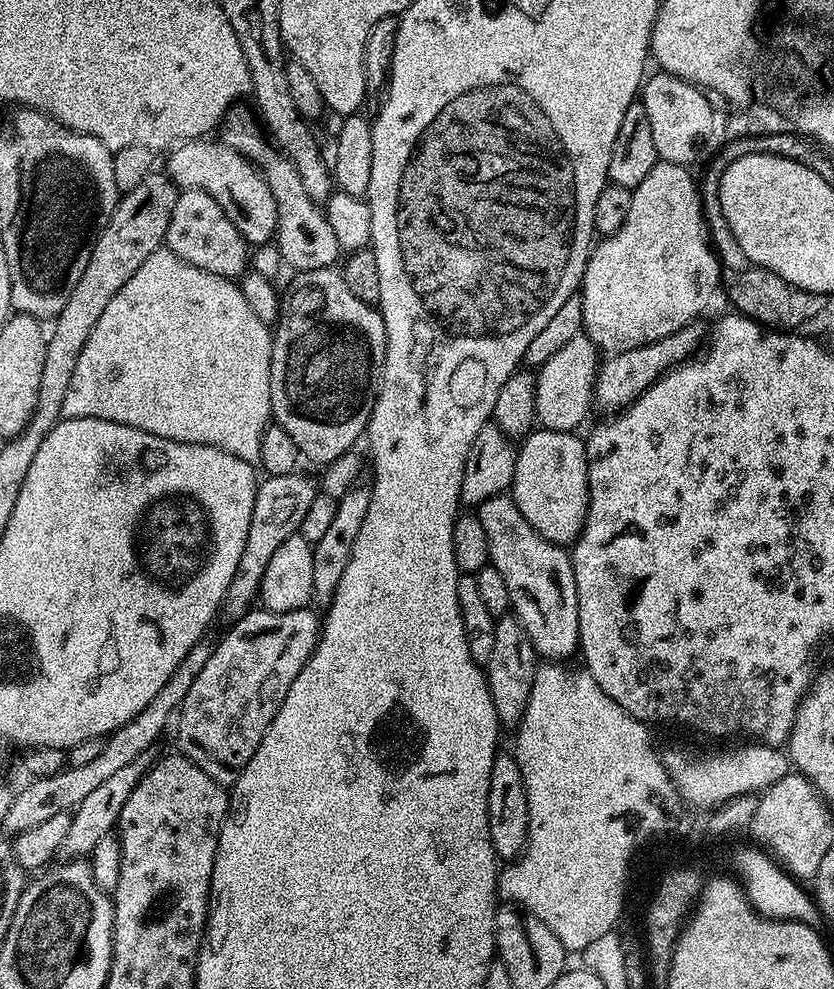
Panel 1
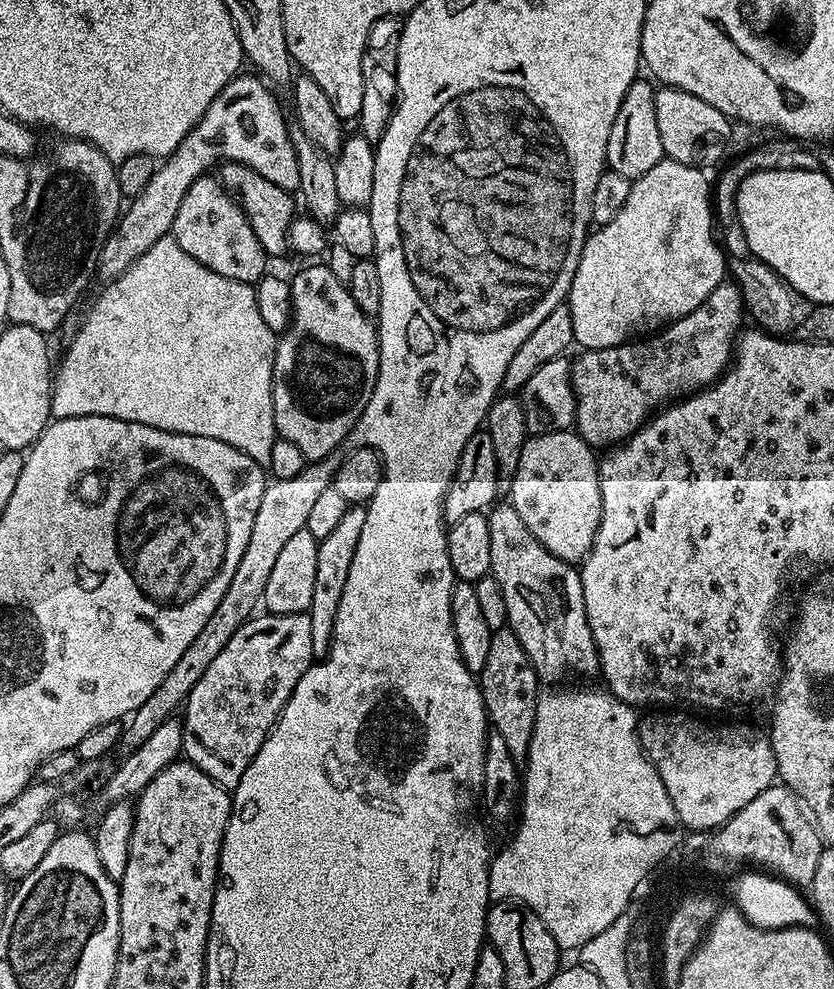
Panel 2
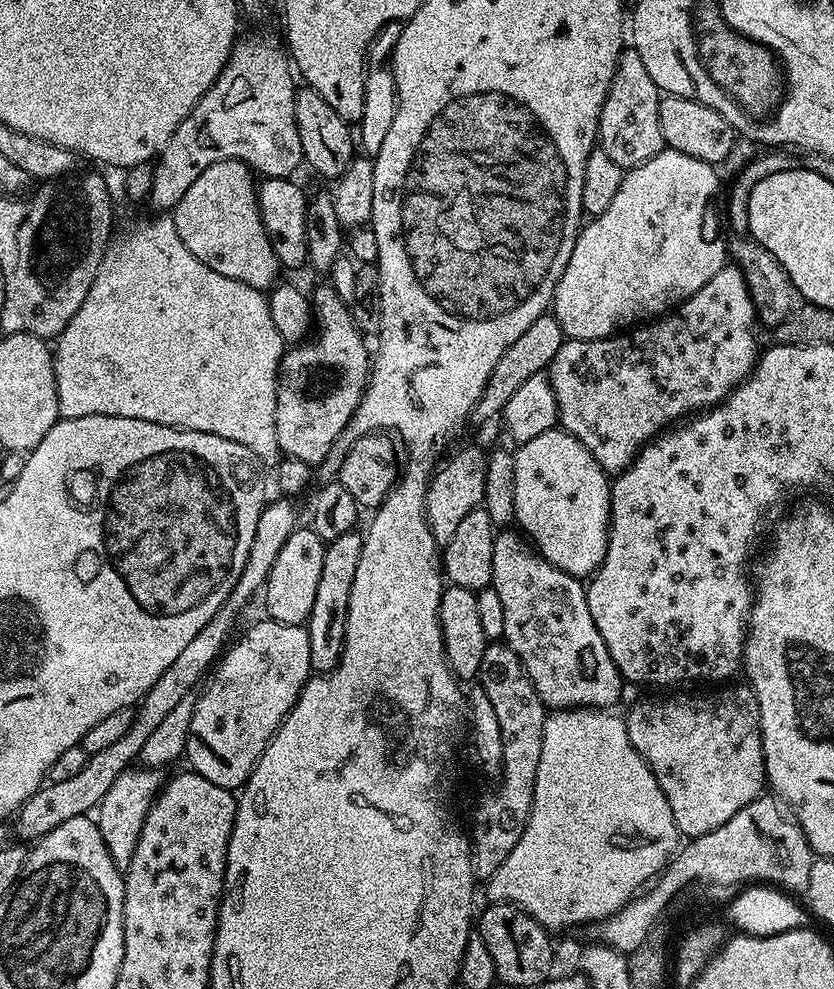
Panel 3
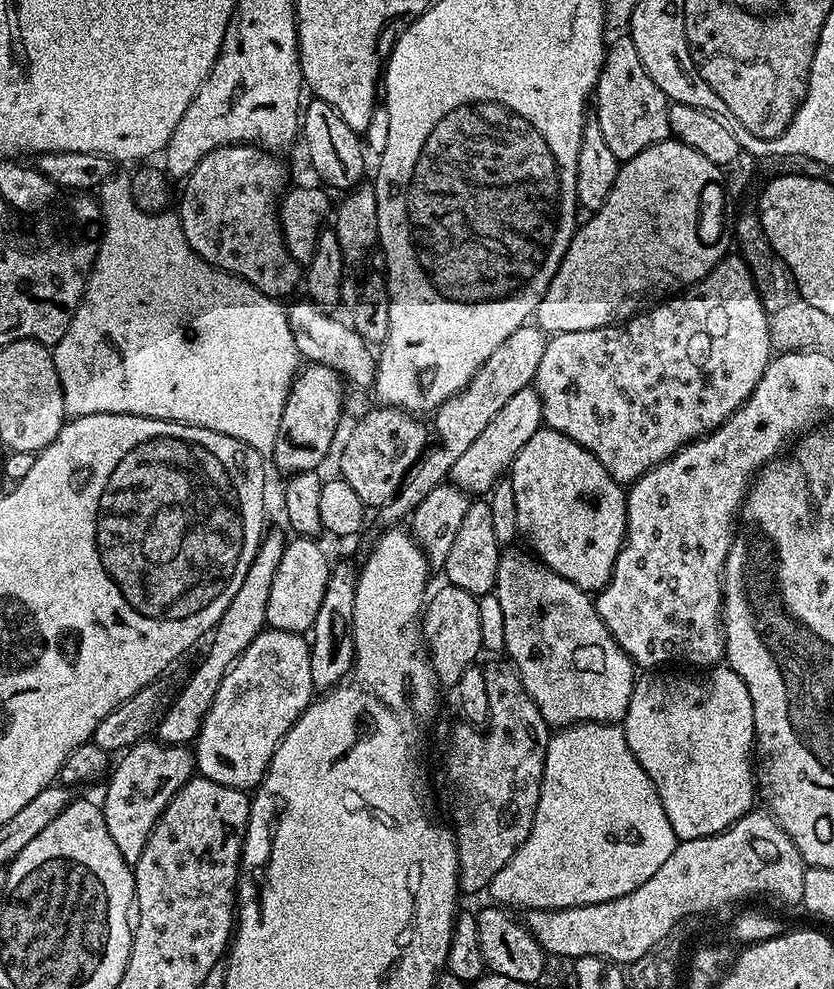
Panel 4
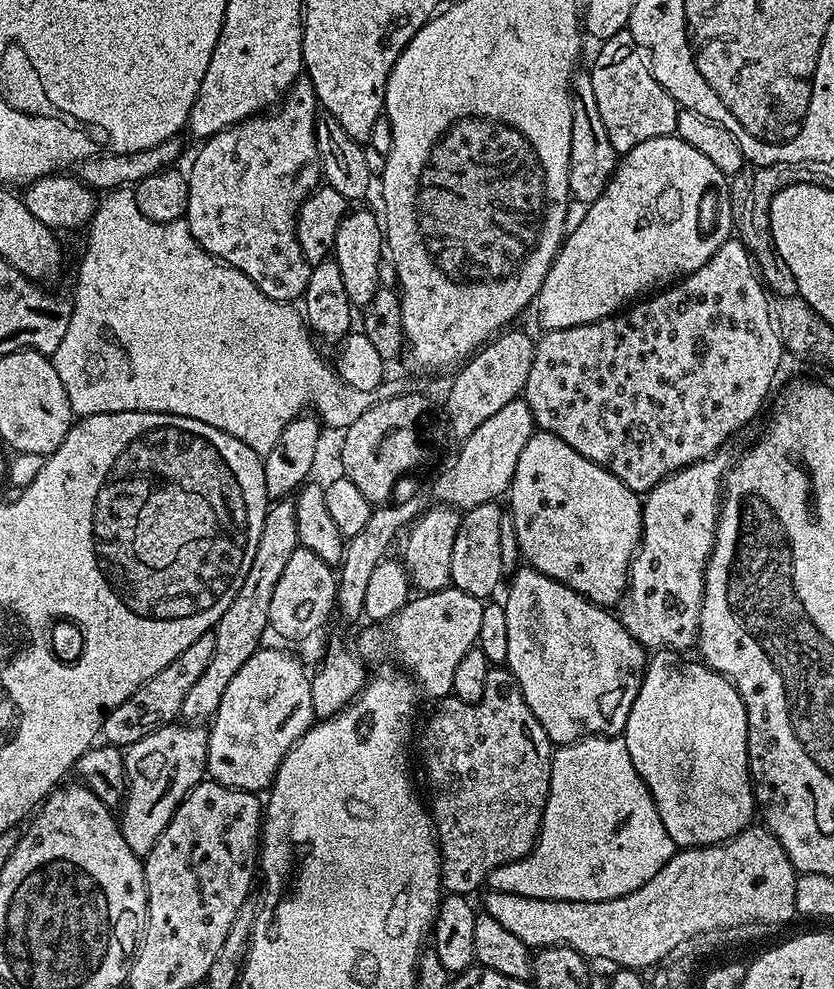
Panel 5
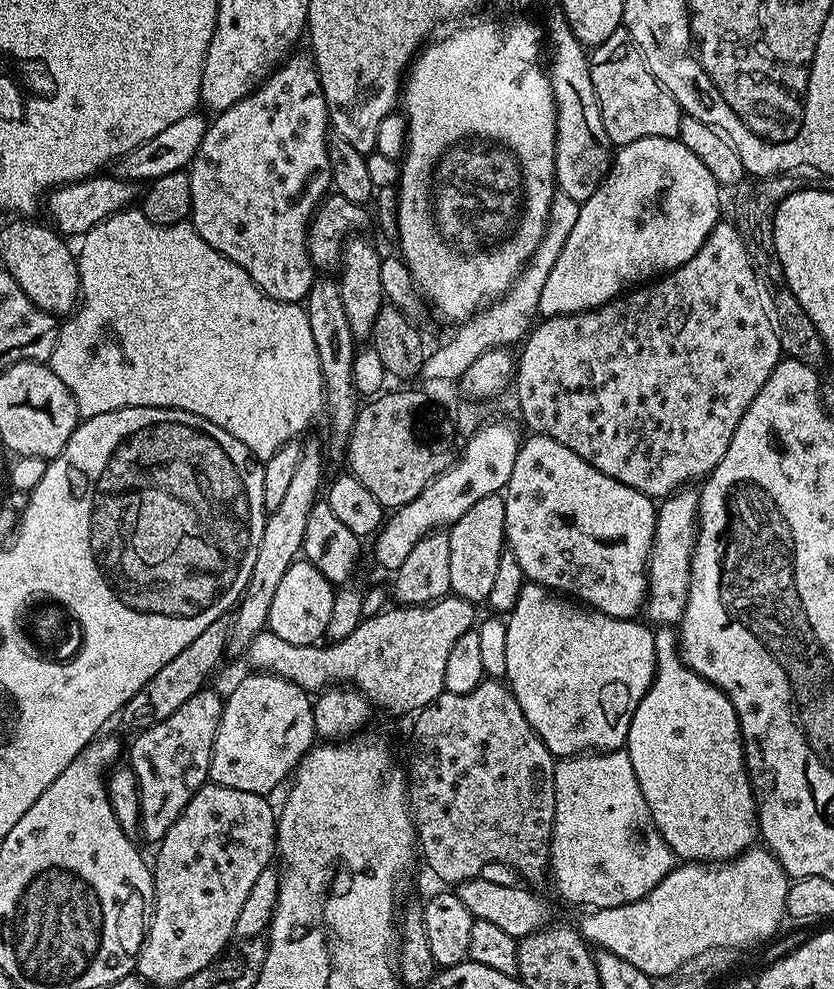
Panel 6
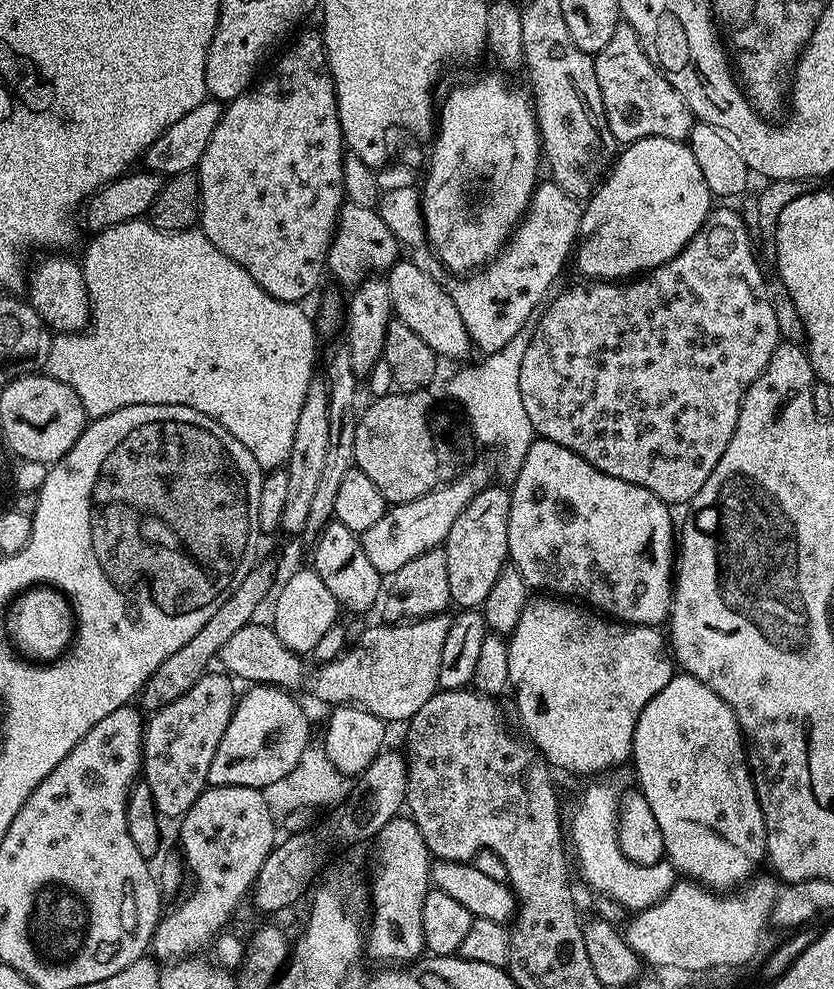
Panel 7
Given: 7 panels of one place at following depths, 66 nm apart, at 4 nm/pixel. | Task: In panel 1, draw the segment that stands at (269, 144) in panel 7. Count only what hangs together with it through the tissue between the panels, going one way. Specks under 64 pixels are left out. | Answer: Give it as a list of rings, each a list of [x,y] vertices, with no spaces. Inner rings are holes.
[[[185,188],[180,192],[174,214],[170,214],[170,226],[164,235],[164,244],[190,266],[210,274],[239,278],[250,264],[248,241],[242,238],[242,234],[238,234],[234,222],[222,214],[222,206],[218,206],[210,194],[197,188]]]

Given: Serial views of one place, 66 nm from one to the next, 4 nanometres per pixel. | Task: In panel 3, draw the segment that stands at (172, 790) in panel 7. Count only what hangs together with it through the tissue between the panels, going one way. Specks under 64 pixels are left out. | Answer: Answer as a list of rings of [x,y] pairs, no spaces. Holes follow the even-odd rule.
[[[147,766],[128,768],[122,774],[118,774],[118,778],[114,778],[114,786],[106,790],[95,809],[94,819],[102,834],[102,842],[106,842],[106,850],[110,852],[110,858],[116,868],[126,870],[134,858],[134,850],[138,846],[138,838],[146,822],[146,814],[152,808],[162,787],[160,776],[161,773],[157,769]]]

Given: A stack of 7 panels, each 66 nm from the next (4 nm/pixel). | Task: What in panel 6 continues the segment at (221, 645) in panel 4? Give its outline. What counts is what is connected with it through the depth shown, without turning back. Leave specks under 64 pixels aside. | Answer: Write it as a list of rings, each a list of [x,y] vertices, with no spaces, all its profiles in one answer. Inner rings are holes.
[[[304,444],[300,453],[300,461],[288,485],[285,496],[278,510],[267,513],[262,530],[262,542],[258,542],[258,558],[254,558],[254,570],[250,570],[250,582],[246,582],[244,593],[231,613],[228,626],[228,644],[226,652],[229,657],[243,657],[247,653],[250,642],[259,632],[268,626],[270,602],[274,602],[274,594],[282,582],[282,574],[290,570],[290,566],[301,555],[306,538],[306,521],[310,518],[310,510],[316,504],[322,492],[324,480],[324,464],[326,456],[316,444]]]

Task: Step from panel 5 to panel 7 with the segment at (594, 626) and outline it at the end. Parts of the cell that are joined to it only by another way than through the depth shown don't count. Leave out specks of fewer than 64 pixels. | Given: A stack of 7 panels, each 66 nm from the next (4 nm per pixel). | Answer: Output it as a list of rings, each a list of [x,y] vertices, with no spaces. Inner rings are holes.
[[[560,598],[544,599],[548,600],[529,599],[526,610],[522,610],[522,618],[518,618],[518,626],[507,637],[510,658],[508,678],[514,688],[516,684],[516,712],[524,727],[523,735],[545,758],[551,757],[552,740],[600,740],[600,763],[586,766],[582,772],[588,777],[608,774],[604,772],[629,763],[634,730],[646,702],[650,702],[650,698],[654,698],[654,694],[672,680],[674,657],[669,641],[665,633],[664,636],[660,633],[659,627],[625,624],[593,614]]]

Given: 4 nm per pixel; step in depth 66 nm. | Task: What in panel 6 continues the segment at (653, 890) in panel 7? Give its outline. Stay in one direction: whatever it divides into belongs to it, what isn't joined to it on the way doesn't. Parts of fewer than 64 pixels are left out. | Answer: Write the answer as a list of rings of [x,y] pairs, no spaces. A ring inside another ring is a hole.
[[[617,750],[614,752],[597,752],[595,754],[569,756],[557,763],[556,772],[552,777],[554,778],[554,826],[552,827],[550,880],[552,876],[557,890],[566,899],[573,900],[576,904],[589,904],[587,907],[592,910],[597,908],[613,908],[614,906],[629,904],[630,902],[638,902],[638,898],[650,894],[650,890],[654,890],[654,886],[658,886],[658,882],[662,882],[662,878],[666,878],[666,874],[672,872],[674,867],[672,848],[660,837],[660,833],[656,831],[655,827],[650,826],[646,798],[638,786],[638,774],[634,774],[634,766],[630,762],[627,751]]]

